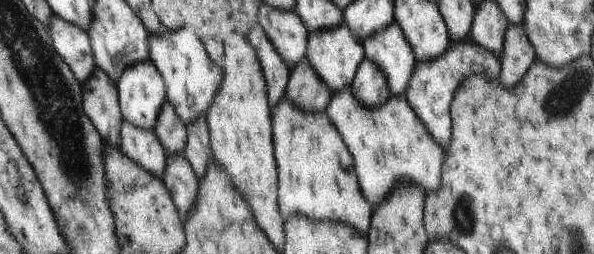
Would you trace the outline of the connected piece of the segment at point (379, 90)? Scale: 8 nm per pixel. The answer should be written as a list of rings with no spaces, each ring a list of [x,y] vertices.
[[[366,58],[360,63],[350,88],[353,95],[370,108],[381,105],[391,96],[386,75]]]

